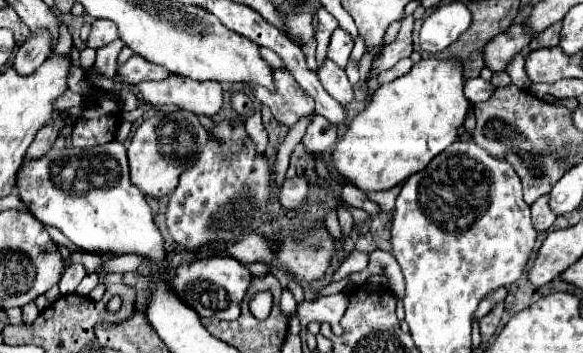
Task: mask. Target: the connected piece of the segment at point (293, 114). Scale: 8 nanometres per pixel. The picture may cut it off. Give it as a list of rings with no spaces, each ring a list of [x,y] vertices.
[[[275,69],[275,85],[277,85],[277,91],[271,93],[269,89],[265,87],[259,87],[259,85],[249,85],[255,93],[255,97],[267,105],[273,113],[273,117],[291,127],[295,125],[301,117],[307,117],[307,115],[313,115],[315,113],[315,105],[313,105],[313,99],[309,95],[303,93],[303,89],[297,85],[297,81],[293,79],[291,73],[287,73],[285,69]]]

